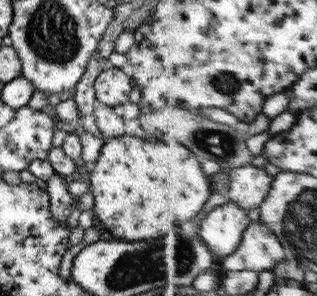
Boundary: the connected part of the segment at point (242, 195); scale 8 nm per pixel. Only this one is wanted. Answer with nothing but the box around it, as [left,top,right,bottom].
[228,165,274,211]

